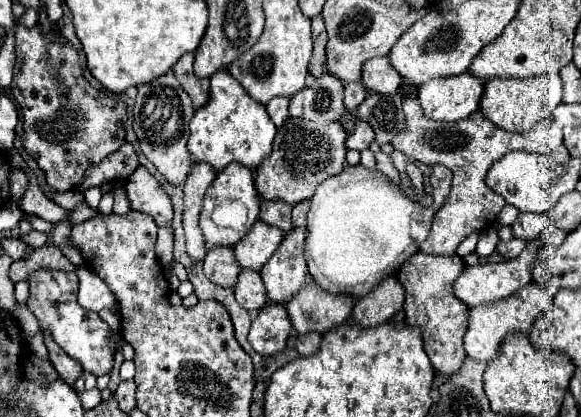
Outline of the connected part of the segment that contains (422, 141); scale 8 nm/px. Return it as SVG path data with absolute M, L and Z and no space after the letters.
M406 98L402 104L402 110L406 114L406 130L390 142L394 150L404 152L428 166L444 164L454 174L452 192L444 200L442 208L434 214L432 230L420 246L420 252L432 254L432 256L454 256L458 246L468 234L476 230L486 230L494 224L496 214L506 204L506 200L500 194L496 194L486 186L486 174L494 162L498 162L504 154L512 150L540 152L550 156L552 150L562 144L562 128L550 118L538 122L528 132L508 132L492 124L482 114L482 110L476 110L472 116L458 122L438 122L438 120L426 118L418 98Z

